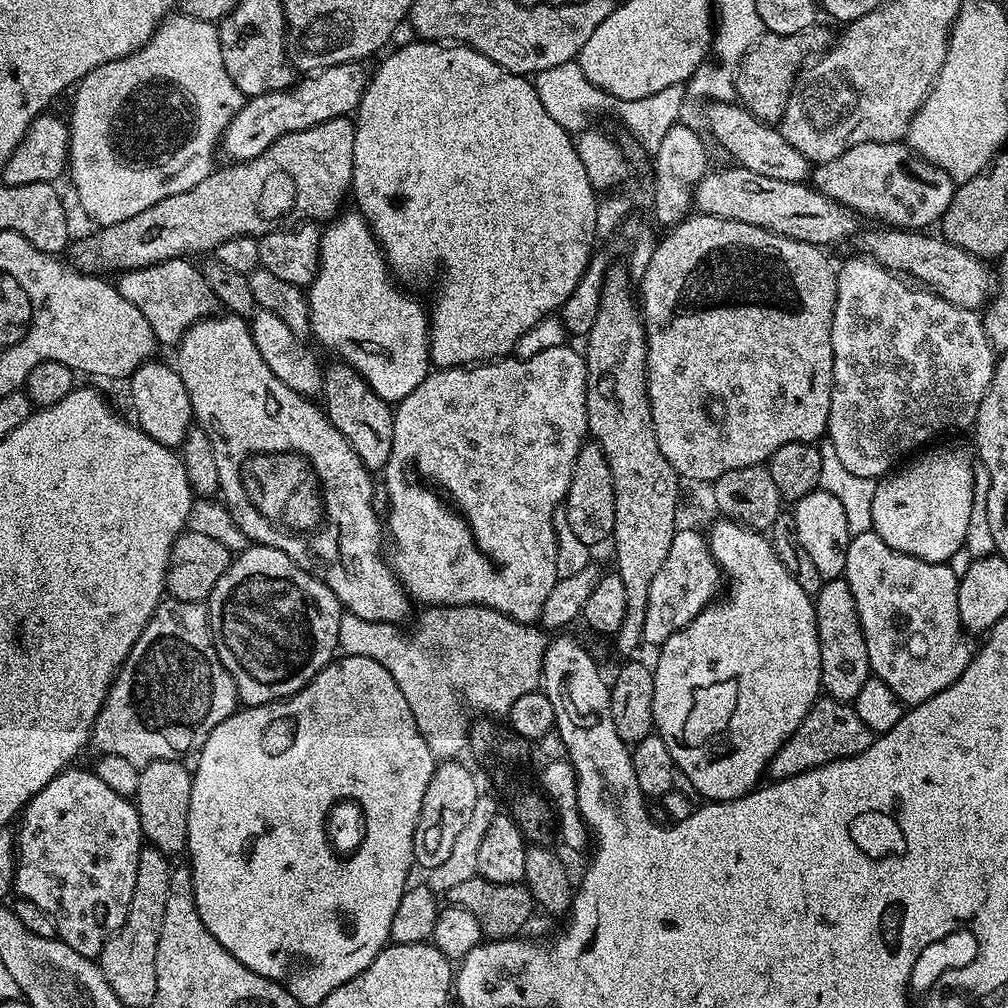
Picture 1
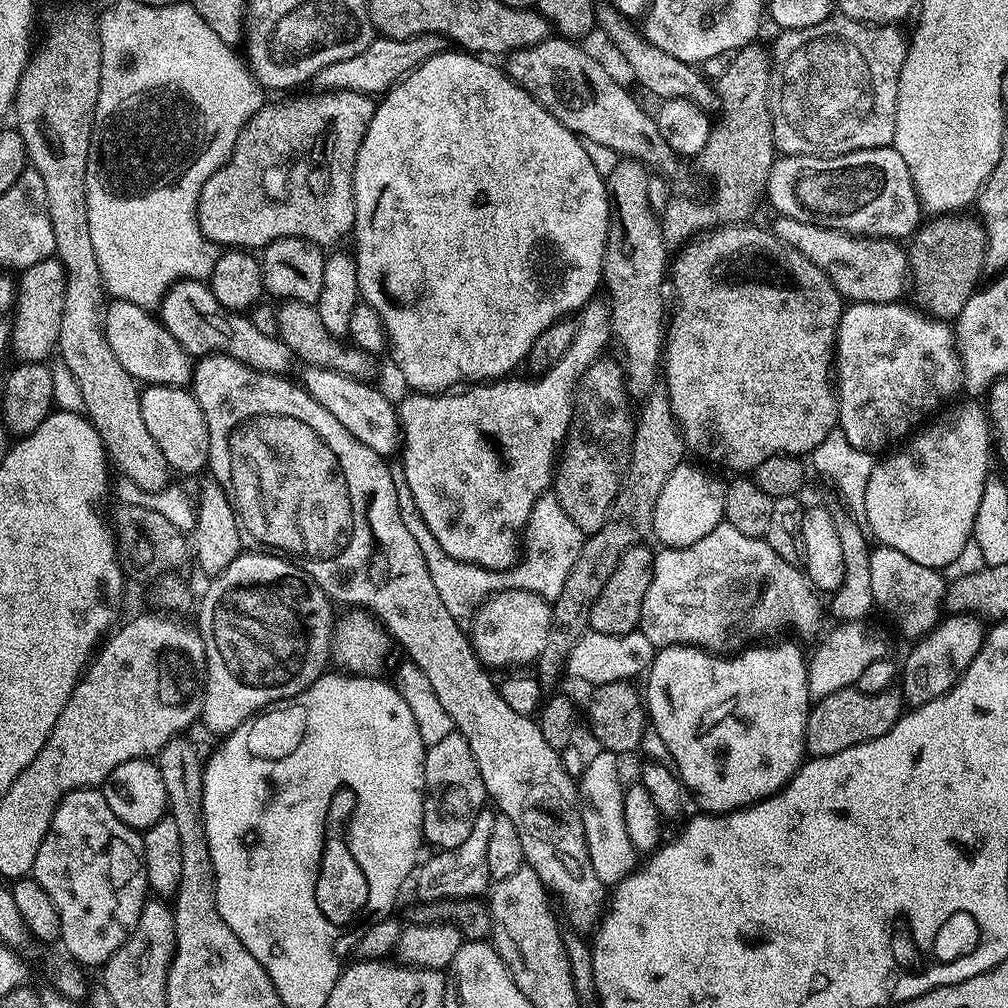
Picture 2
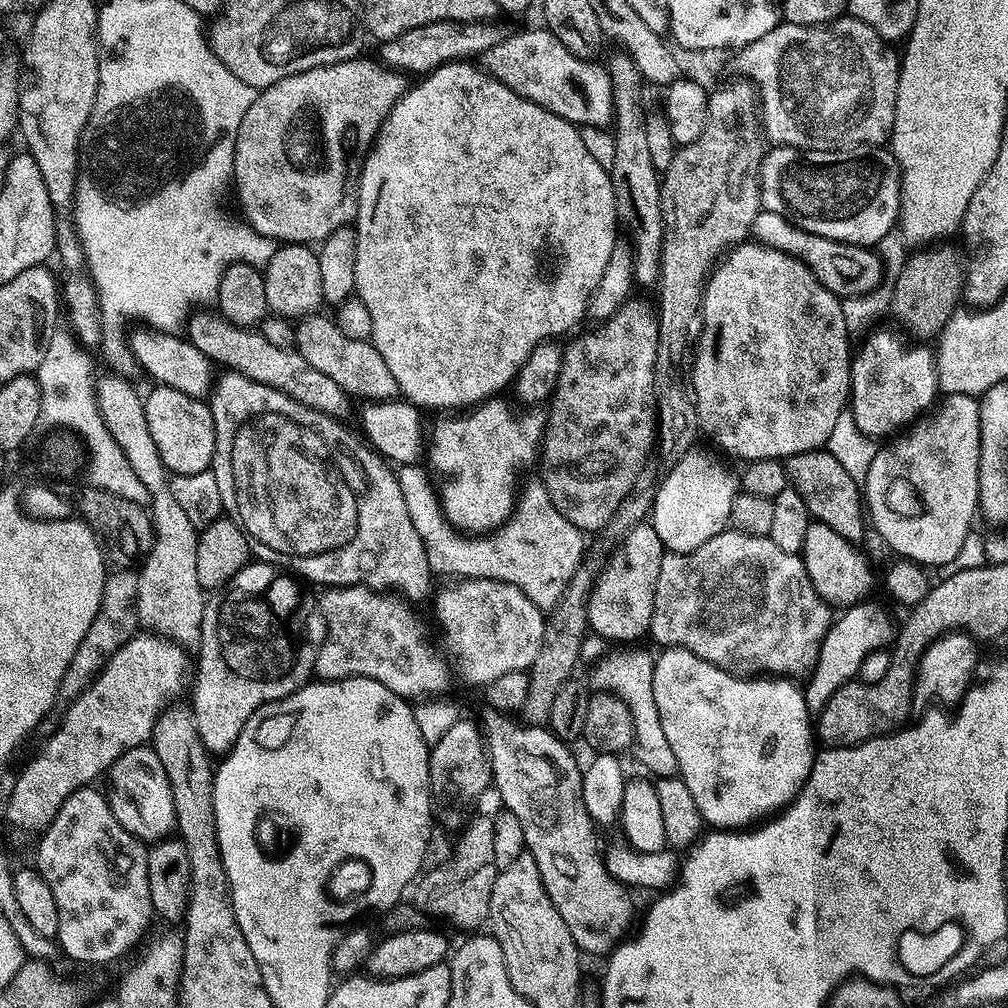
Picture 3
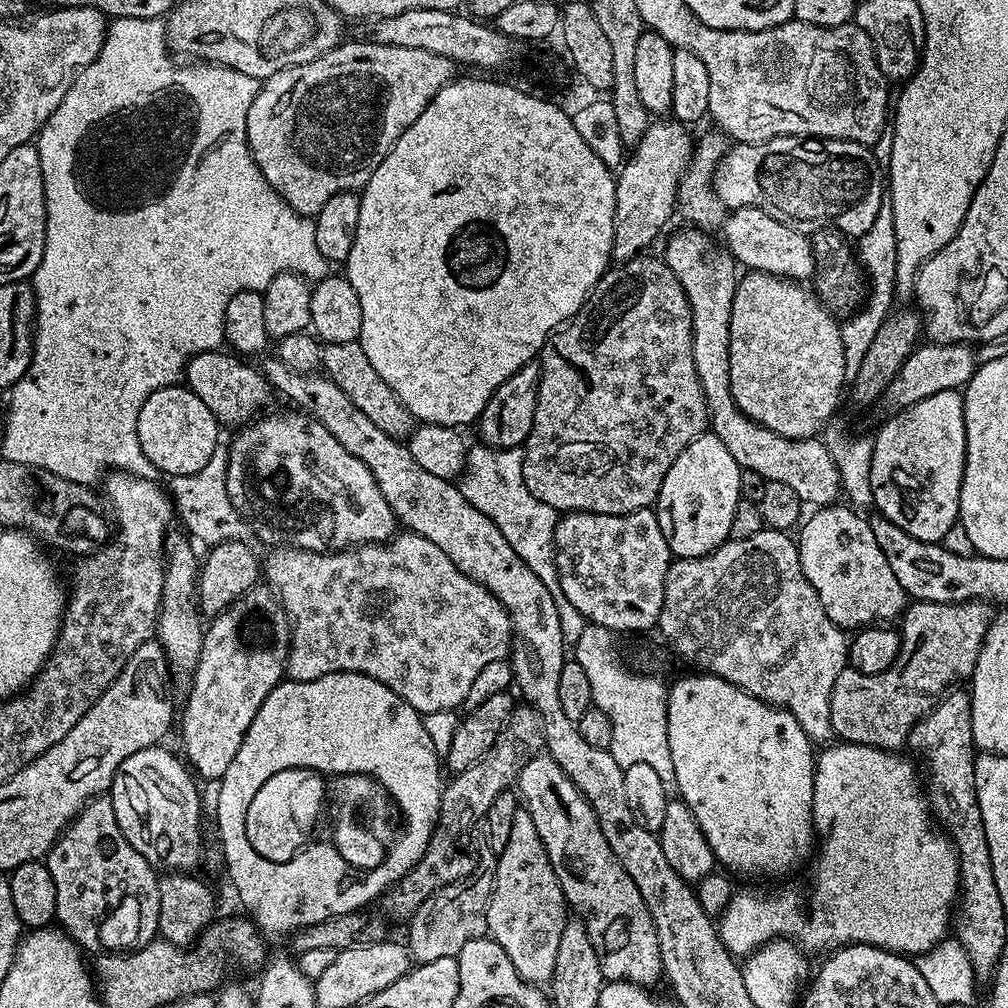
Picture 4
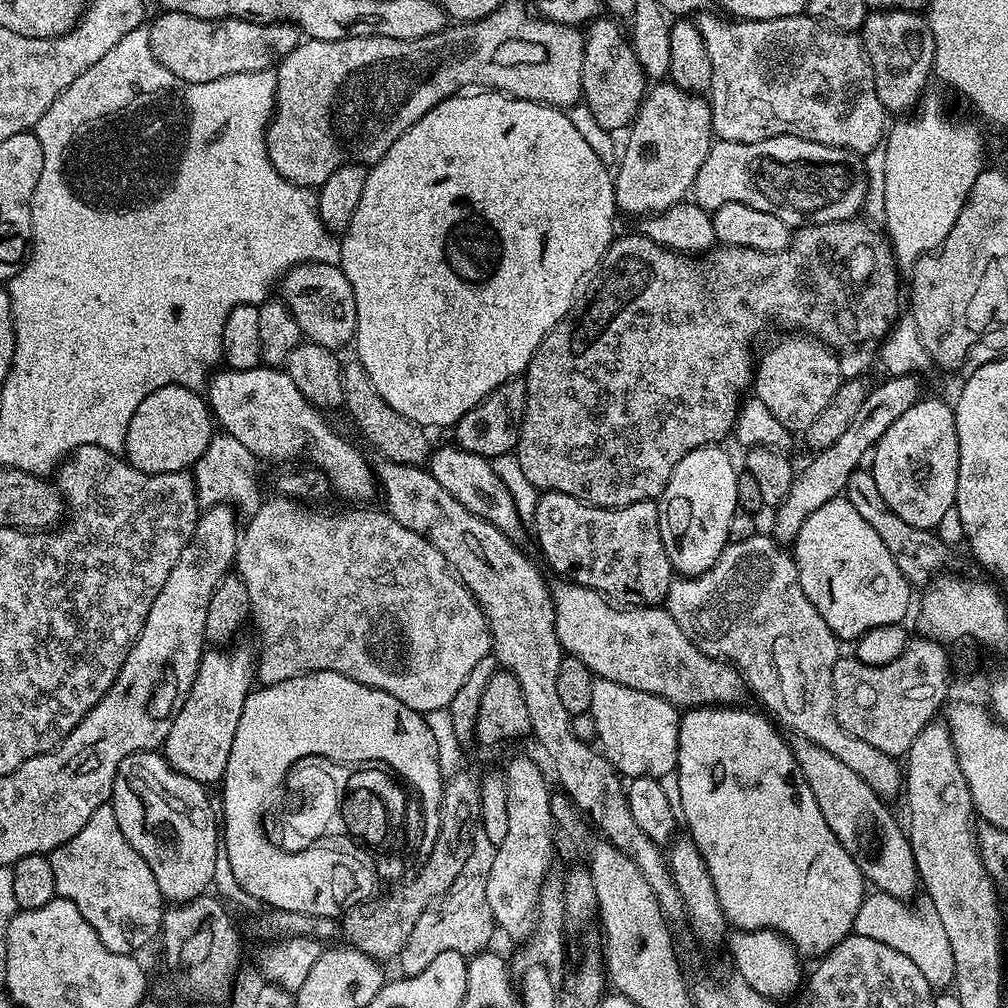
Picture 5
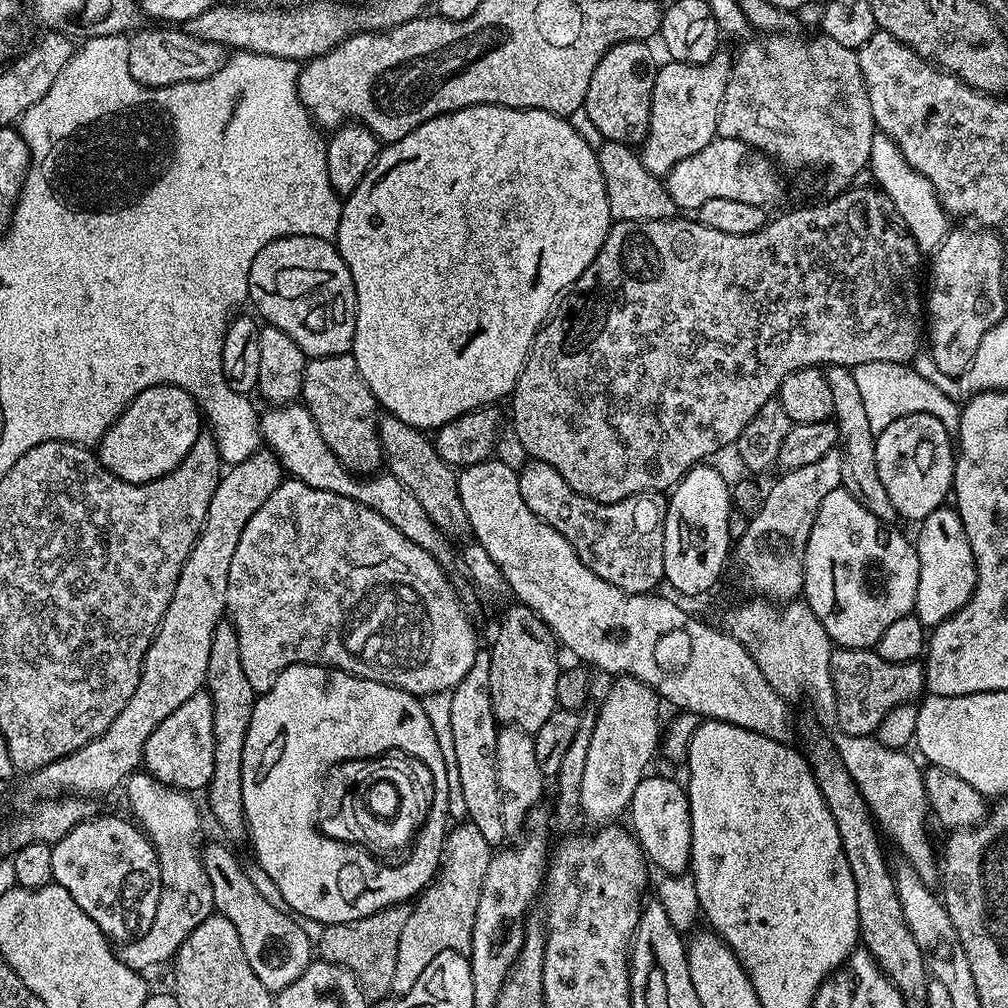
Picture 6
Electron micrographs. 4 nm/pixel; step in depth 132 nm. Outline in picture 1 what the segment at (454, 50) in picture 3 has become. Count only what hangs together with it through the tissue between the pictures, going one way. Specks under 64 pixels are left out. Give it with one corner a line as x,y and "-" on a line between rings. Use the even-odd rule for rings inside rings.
351,60
338,66
322,68
315,74
305,75
297,84
295,81
279,92
267,92
245,99
238,114
234,114
230,126
226,126
222,137
222,152
232,162
258,158
262,150
266,150
286,134
312,128
339,116
351,117
359,108
364,91
368,88
370,72
364,66
359,60

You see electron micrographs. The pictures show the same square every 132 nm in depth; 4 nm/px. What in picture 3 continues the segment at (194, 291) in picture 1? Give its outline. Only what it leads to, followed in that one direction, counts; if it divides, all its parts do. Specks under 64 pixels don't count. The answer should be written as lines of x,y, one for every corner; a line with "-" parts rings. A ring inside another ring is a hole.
197,310
188,319
186,339
198,350
202,350
208,360
219,367
221,364
221,369
236,372
262,386
284,392
302,406
325,412
333,418
344,418
348,412
350,397
342,390
342,386
338,386
338,382
334,382
334,378
322,374
322,370
314,370
314,366
310,366
310,362
306,362
306,358
302,358
295,347
283,348
266,342
266,338
258,330
240,328
231,324
224,316
211,316
208,310

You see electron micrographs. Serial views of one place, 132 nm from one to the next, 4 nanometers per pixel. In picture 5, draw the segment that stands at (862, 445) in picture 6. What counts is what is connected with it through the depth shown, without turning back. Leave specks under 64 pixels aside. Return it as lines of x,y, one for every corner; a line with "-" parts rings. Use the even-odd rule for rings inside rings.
857,470
850,474
848,484
844,487
843,495
870,522
870,526
882,538
882,543
886,545
886,550
890,550
890,558
898,562
898,570
907,578
908,583
913,586
927,586
945,571
944,563
948,560
950,548
941,542
935,531
918,526
910,526
886,506
882,494
878,494
878,486
874,482
871,471

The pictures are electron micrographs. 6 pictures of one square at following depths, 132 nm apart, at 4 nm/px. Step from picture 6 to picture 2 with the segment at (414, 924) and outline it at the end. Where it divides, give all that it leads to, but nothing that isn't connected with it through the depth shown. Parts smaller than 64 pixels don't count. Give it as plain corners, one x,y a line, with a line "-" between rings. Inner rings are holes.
485,810
474,818
474,826
466,842
457,848
437,851
428,861
419,865
415,873
417,897
420,900
454,900
462,896
483,897
489,891
490,881
486,870
486,849
490,843
490,833
497,813

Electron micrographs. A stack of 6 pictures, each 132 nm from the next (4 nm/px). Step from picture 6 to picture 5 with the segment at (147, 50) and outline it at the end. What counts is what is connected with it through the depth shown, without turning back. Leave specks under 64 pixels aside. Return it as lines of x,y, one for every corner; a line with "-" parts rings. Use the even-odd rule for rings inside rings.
160,12
153,22
152,29
146,35
146,43
154,54
154,58
170,74
182,78
191,84
198,82
214,82
218,78
226,78
230,74
243,72
267,72
273,66
279,65
284,57
302,42
302,33
295,24
259,24
256,20
203,20
190,18
190,14
177,12

